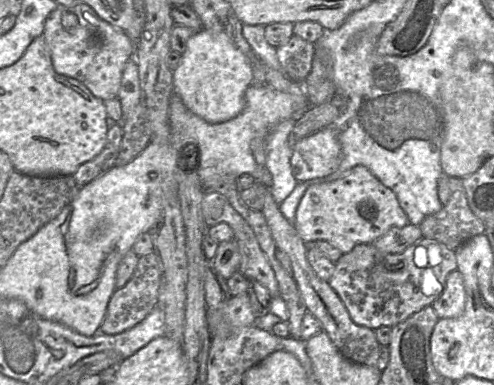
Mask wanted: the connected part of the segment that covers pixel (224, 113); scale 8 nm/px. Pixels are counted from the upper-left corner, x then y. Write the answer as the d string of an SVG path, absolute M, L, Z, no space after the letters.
M205 28L195 31L189 38L185 51L181 54L181 60L177 69L173 72L174 94L178 95L184 105L195 115L199 116L208 123L216 124L226 122L241 113L245 106L245 92L253 84L253 70L246 55L224 34L214 33Z

